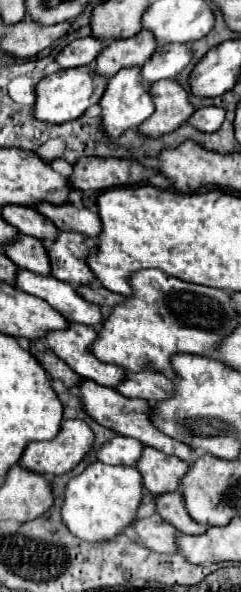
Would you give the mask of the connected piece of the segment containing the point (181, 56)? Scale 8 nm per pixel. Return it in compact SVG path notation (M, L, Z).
M161 44L147 64L141 66L143 84L151 86L163 78L175 78L191 62L191 50L187 44Z

